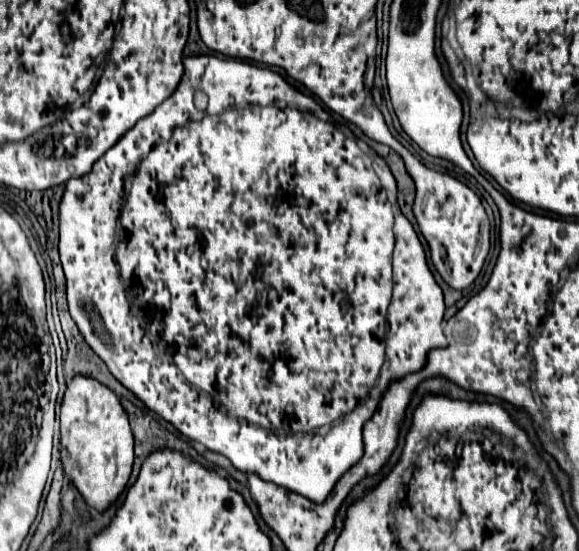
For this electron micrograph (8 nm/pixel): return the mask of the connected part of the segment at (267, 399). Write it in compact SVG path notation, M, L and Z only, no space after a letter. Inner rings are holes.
M215 55L183 57L183 67L185 67L183 77L171 97L167 97L159 107L155 107L147 117L139 119L133 129L129 129L99 161L95 161L91 173L69 179L65 183L65 193L59 203L59 245L57 247L59 247L59 259L63 265L65 281L67 281L69 313L77 323L81 335L85 337L87 345L103 359L111 375L123 387L127 387L137 399L141 399L147 409L157 413L161 419L169 421L179 433L205 445L209 451L225 455L233 463L233 467L243 473L255 473L263 481L275 483L291 493L299 493L313 503L323 503L333 491L333 487L337 485L337 481L341 479L341 475L347 473L353 465L357 465L357 461L363 457L363 439L359 435L349 435L349 439L345 435L345 439L343 437L339 439L337 429L343 417L351 409L357 409L367 401L367 405L363 405L363 417L367 417L369 421L377 409L377 401L381 401L389 383L421 371L427 363L427 355L431 349L447 347L447 339L443 335L443 313L445 313L443 291L427 267L425 251L413 225L398 207L397 181L383 157L373 153L371 155L373 167L371 167L371 159L359 149L359 145L353 139L345 137L333 123L323 121L325 114L330 112L318 105L319 103L312 96L305 95L297 91L293 85L289 85L283 79L283 75L279 75L277 71L271 71L267 67L257 67L247 61L221 59ZM197 89L203 89L209 97L207 111L199 111L193 105L193 93ZM127 169L135 173L131 175L131 189L129 189L129 195L125 197L123 173L127 173ZM117 217L121 227L119 233L115 233ZM391 253L393 253L393 297L391 297ZM261 289L265 291L263 297L259 295ZM93 309L99 311L101 315L103 327L99 329L91 323ZM385 325L387 325L387 361L385 361L383 337L379 337ZM287 417L289 421L283 429L283 423ZM323 425L333 425L327 435L313 433ZM297 435L309 435L309 445L299 445Z

